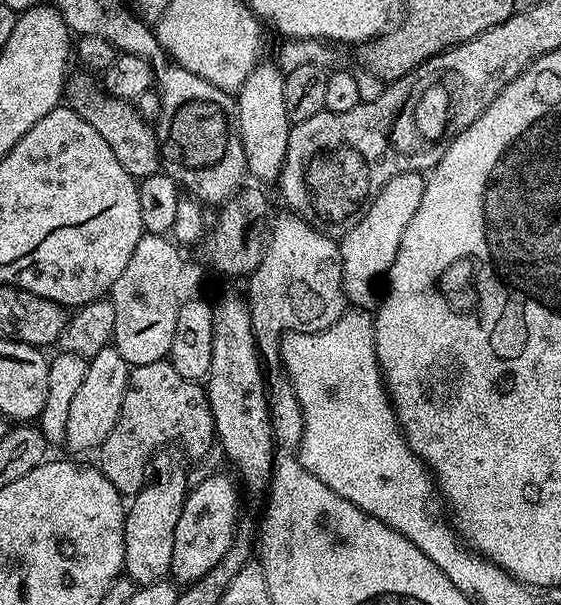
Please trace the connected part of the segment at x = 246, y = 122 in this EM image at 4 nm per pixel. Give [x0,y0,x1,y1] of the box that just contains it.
[234,63,293,181]

